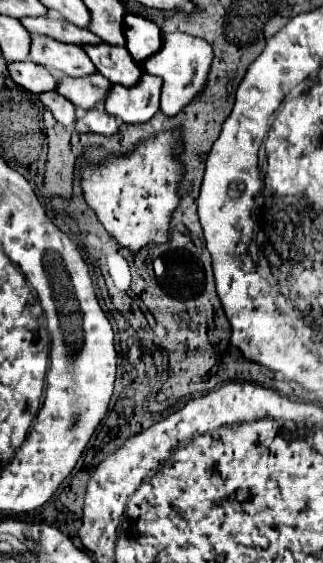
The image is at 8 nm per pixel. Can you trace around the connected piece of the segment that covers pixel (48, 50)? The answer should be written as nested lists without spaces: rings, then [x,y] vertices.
[[[39,34],[31,36],[29,60],[45,66],[55,74],[67,74],[67,76],[85,76],[93,74],[95,70],[93,62],[85,54],[85,50],[81,50],[81,46],[63,44],[49,36]]]

